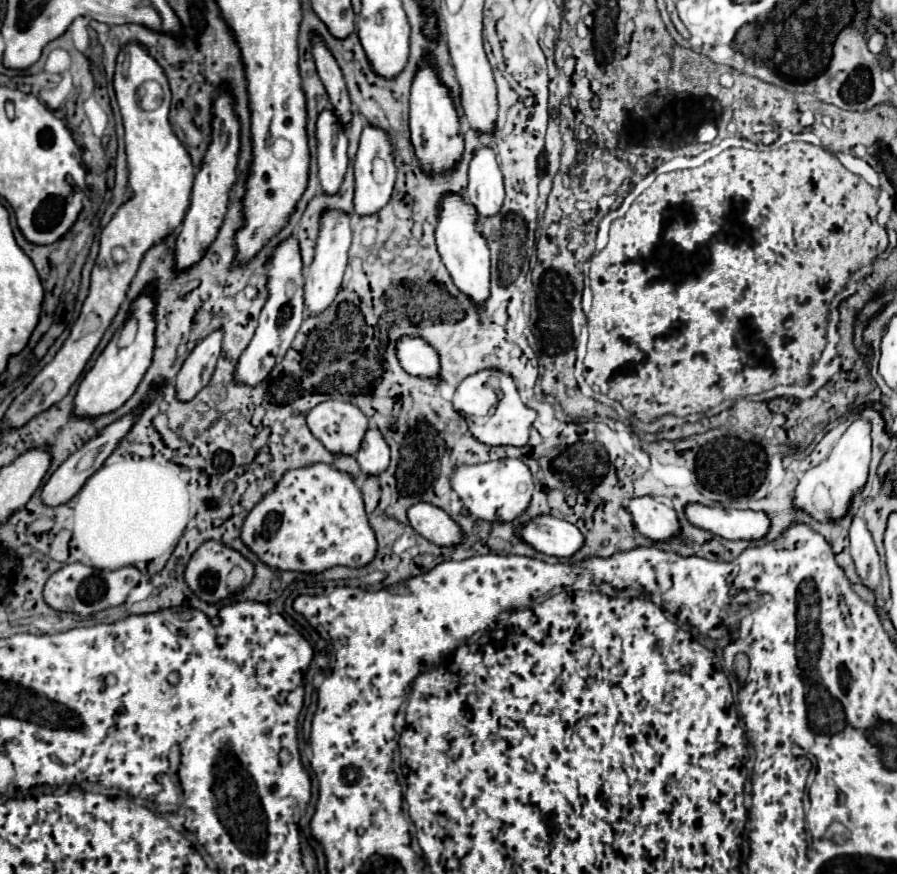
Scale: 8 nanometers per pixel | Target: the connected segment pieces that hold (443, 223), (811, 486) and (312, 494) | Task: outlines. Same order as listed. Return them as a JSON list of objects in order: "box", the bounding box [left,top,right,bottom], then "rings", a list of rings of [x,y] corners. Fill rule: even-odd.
[{"box":[436,192,490,304],"rings":[[[446,192],[440,200],[438,210],[438,226],[436,226],[436,244],[446,264],[454,284],[474,302],[482,304],[488,298],[488,282],[490,282],[490,252],[484,234],[478,230],[478,212],[462,194]]]},{"box":[794,418,872,520],"rings":[[[858,418],[844,432],[838,446],[832,450],[830,458],[816,468],[810,468],[796,486],[794,504],[804,512],[812,514],[816,520],[840,520],[850,504],[852,494],[856,494],[868,478],[868,466],[872,456],[872,426],[866,418]]]},{"box":[242,464,376,572],"rings":[[[310,464],[304,468],[288,470],[278,486],[266,494],[254,510],[244,520],[242,526],[244,544],[258,554],[258,558],[278,570],[298,570],[298,572],[324,572],[332,566],[366,566],[376,554],[376,536],[368,524],[364,510],[364,498],[356,480],[350,474],[330,466],[330,464]]]}]

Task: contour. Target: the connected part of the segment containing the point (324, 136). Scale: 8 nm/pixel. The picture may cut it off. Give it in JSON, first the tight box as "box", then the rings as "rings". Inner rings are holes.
{"box":[316,108,348,194],"rings":[[[326,108],[316,120],[316,140],[318,140],[318,174],[322,190],[326,194],[336,194],[348,168],[348,138],[346,126],[338,122],[334,110]]]}

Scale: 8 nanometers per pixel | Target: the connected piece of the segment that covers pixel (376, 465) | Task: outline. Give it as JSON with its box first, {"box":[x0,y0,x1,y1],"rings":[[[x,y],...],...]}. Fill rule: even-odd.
{"box":[356,426,390,474],"rings":[[[370,426],[364,434],[360,450],[356,452],[356,460],[364,474],[380,474],[388,468],[390,448],[376,426]]]}

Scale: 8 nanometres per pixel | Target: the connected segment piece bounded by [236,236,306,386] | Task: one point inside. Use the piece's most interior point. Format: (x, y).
(283, 313)

